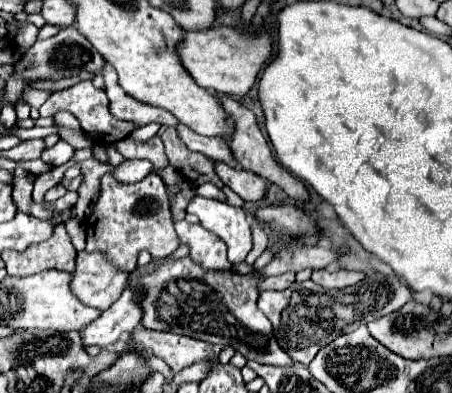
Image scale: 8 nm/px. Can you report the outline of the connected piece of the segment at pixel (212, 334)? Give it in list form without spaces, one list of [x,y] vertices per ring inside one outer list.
[[[183,257],[177,261],[161,261],[155,273],[135,279],[131,287],[145,291],[145,299],[141,303],[145,307],[145,315],[141,319],[143,327],[173,331],[221,347],[231,345],[247,359],[259,363],[277,367],[293,365],[293,359],[279,347],[269,319],[257,307],[259,293],[253,275],[239,275],[231,269],[203,269],[189,257]]]

